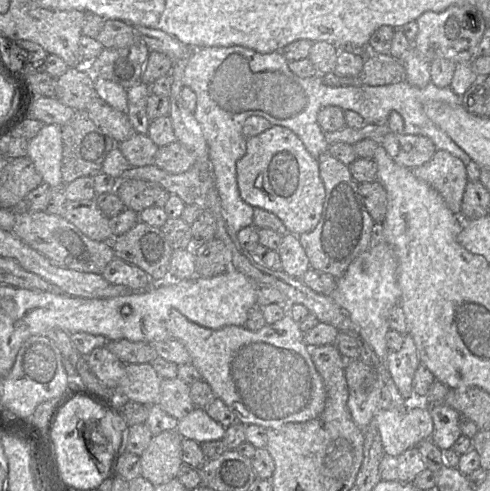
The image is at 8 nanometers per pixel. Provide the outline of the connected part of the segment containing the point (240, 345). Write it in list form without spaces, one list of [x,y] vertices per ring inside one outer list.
[[[171,309],[166,327],[172,338],[185,346],[191,364],[199,371],[202,380],[210,385],[216,398],[221,399],[235,414],[237,422],[276,429],[286,423],[312,420],[323,412],[326,402],[324,381],[312,361],[310,348],[303,340],[304,334],[289,312],[274,324],[250,331],[244,326],[235,325],[212,330],[199,326],[179,311]]]

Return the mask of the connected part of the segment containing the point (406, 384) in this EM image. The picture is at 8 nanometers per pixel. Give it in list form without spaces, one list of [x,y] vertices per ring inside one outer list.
[[[410,334],[404,336],[399,351],[388,352],[385,365],[401,396],[406,400],[414,401],[413,378],[421,362],[416,344]]]

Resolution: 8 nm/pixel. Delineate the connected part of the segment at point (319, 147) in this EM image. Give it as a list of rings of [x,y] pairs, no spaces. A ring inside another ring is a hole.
[[[205,47],[192,49],[185,67],[183,85],[196,94],[193,115],[199,123],[209,148],[213,165],[215,187],[221,201],[223,215],[235,232],[253,225],[254,207],[240,197],[236,180],[236,163],[246,153],[246,138],[242,134],[244,121],[250,116],[266,119],[272,126],[281,126],[294,132],[314,157],[328,151],[325,132],[317,122],[318,112],[326,106],[352,110],[363,117],[366,124],[388,124],[392,111],[398,112],[404,121],[404,133],[429,137],[436,150],[446,150],[467,165],[472,159],[443,130],[437,127],[423,110],[426,102],[440,101],[450,105],[462,104],[461,96],[451,88],[440,88],[430,82],[420,88],[407,81],[382,86],[347,85],[327,86],[322,81],[325,74],[299,78],[292,73],[289,62],[281,51],[261,54],[242,47]]]

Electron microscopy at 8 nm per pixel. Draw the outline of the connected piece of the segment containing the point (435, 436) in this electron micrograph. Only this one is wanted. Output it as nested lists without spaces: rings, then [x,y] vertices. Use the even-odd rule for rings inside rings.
[[[444,403],[431,404],[428,408],[434,423],[430,439],[441,450],[451,449],[462,435],[459,425],[461,414]]]

